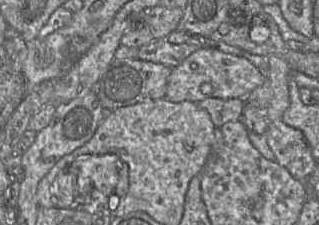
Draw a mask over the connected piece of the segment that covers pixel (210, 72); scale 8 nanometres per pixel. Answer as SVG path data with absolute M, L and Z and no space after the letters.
M200 48L180 65L172 68L165 98L170 102L199 103L207 98L223 100L238 98L246 102L246 97L266 81L267 77L247 58L217 49Z

